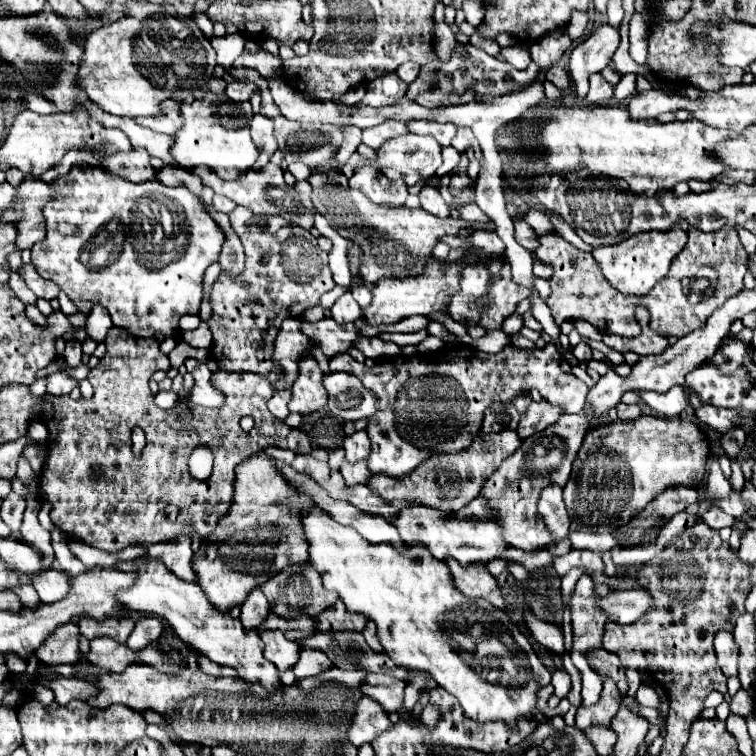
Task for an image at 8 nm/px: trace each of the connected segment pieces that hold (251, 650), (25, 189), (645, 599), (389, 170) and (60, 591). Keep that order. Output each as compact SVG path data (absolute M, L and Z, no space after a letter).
M138 558L134 562L140 574L138 582L126 592L118 592L118 600L124 602L124 608L166 618L176 630L176 634L182 638L182 642L190 644L194 650L202 652L216 664L236 668L242 680L260 682L266 690L274 690L276 686L280 686L278 670L270 660L264 658L264 642L256 632L244 632L240 620L234 620L230 614L214 608L198 584L190 584L176 578L160 560L144 562L142 558Z
M28 176L18 188L18 206L16 210L6 210L2 222L14 222L18 226L18 248L32 248L42 240L42 208L54 196L54 186L44 182L38 176Z
M630 588L630 590L614 590L606 598L602 598L602 608L610 612L610 620L618 624L632 624L646 612L650 612L652 596L646 588Z
M406 134L392 138L378 150L380 170L392 180L402 180L406 186L414 186L418 180L430 178L440 166L442 146L434 136Z
M46 570L32 578L32 586L36 588L40 600L50 604L62 600L68 594L68 576L60 570Z

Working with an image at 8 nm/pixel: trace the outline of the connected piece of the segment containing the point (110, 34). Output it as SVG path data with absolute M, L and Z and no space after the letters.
M126 16L114 24L106 24L86 38L86 48L80 66L80 80L86 82L86 94L92 102L102 106L108 114L120 118L162 118L162 102L170 98L170 92L156 88L146 76L140 74L134 64L134 38L142 28L142 18Z

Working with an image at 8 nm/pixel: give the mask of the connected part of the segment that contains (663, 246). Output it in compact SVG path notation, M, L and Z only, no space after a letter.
M674 224L666 232L656 232L656 230L642 232L642 234L630 236L628 240L616 244L616 246L600 246L600 248L594 248L592 256L598 262L598 266L602 268L602 274L606 276L606 280L616 290L620 290L622 294L642 296L656 282L660 282L668 274L670 262L684 248L684 244L686 244L686 232L678 224Z

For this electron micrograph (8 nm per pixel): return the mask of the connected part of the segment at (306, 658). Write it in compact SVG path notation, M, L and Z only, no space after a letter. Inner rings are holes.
M302 648L300 650L300 660L292 670L294 670L296 678L306 678L306 676L316 676L322 670L328 670L330 666L332 666L332 660L322 650Z

